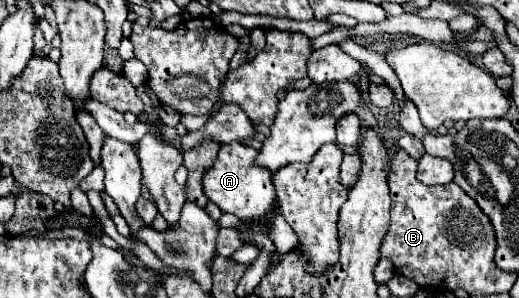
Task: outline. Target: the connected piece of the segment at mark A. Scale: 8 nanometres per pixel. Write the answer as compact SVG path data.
M238 141L224 143L218 149L218 157L210 169L204 171L202 187L206 197L216 203L224 213L236 215L238 219L262 219L272 213L274 205L274 185L270 171L262 171L262 167L254 167L256 149L246 147Z

